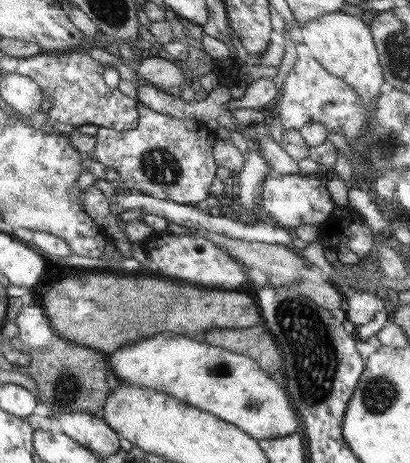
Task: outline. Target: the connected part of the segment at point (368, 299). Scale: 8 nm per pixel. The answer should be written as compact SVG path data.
M354 291L353 295L347 299L347 304L349 309L346 311L346 322L351 327L372 322L376 314L387 307L387 302L374 293L358 291Z

